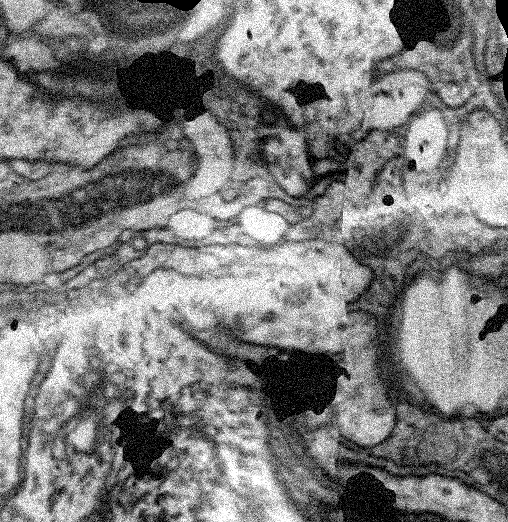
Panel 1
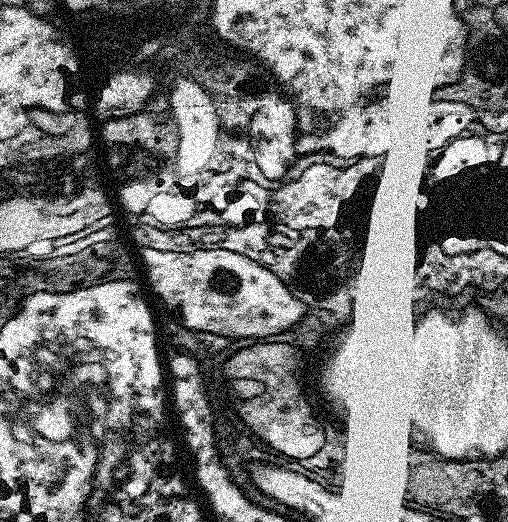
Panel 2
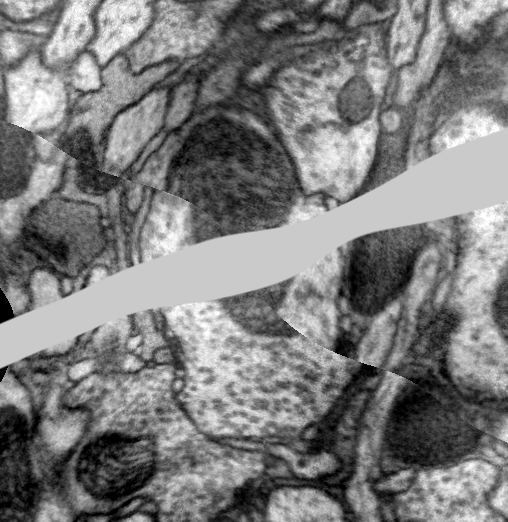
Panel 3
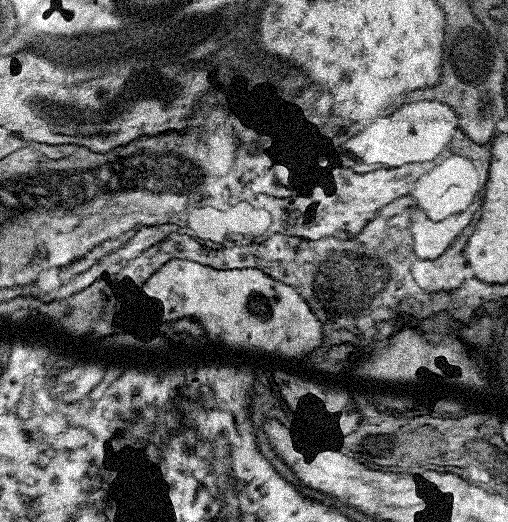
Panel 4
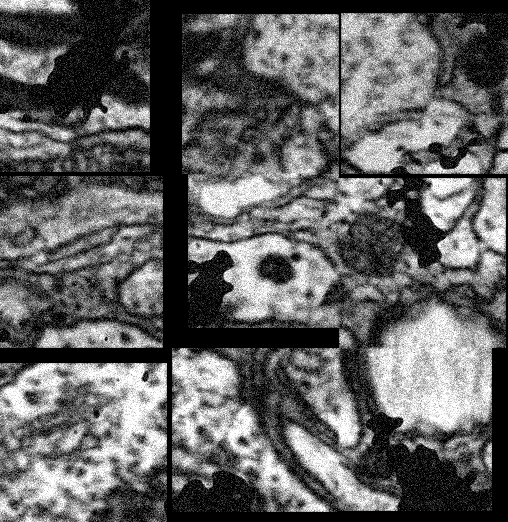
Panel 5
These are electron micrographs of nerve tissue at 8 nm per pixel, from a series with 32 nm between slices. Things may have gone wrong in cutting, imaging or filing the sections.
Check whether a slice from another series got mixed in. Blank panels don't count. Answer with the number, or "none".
3

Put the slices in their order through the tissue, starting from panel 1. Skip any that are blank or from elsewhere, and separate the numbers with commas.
1, 2, 4, 5

